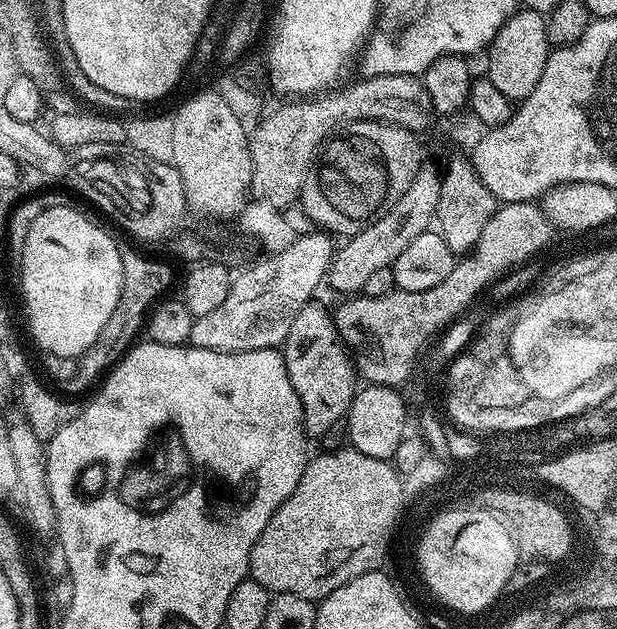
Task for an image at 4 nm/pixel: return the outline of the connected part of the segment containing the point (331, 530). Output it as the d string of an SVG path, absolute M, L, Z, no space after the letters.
M352 445L344 446L339 448L334 455L314 454L310 458L299 485L295 485L291 497L287 497L287 501L283 501L283 505L279 505L279 509L271 517L271 521L267 521L267 529L263 529L263 533L255 541L255 545L249 554L249 575L256 583L266 587L270 593L294 595L310 601L320 601L326 599L331 593L335 593L335 589L347 585L347 581L351 581L368 571L376 571L386 562L389 554L393 518L399 516L397 513L397 499L401 499L401 491L397 491L397 479L393 479L393 473L397 470L397 467L392 462L384 459L367 457L367 453L359 453Z

